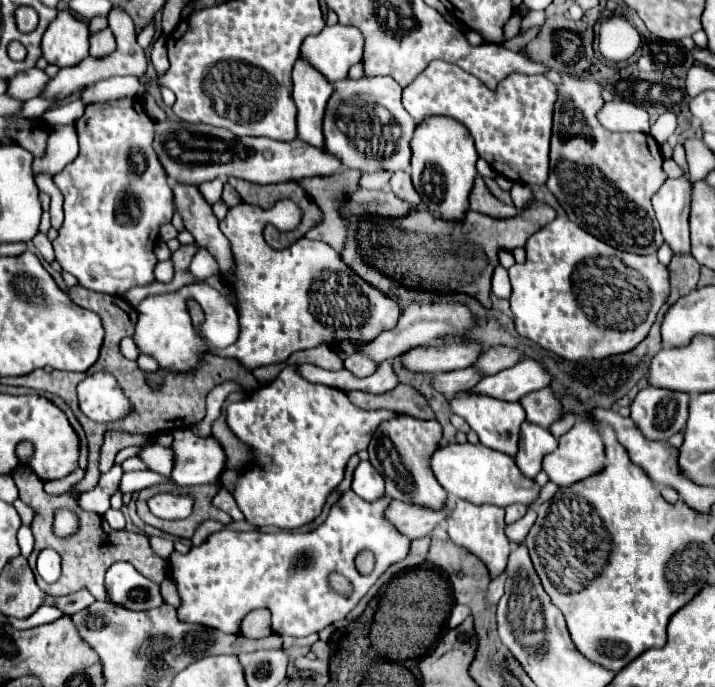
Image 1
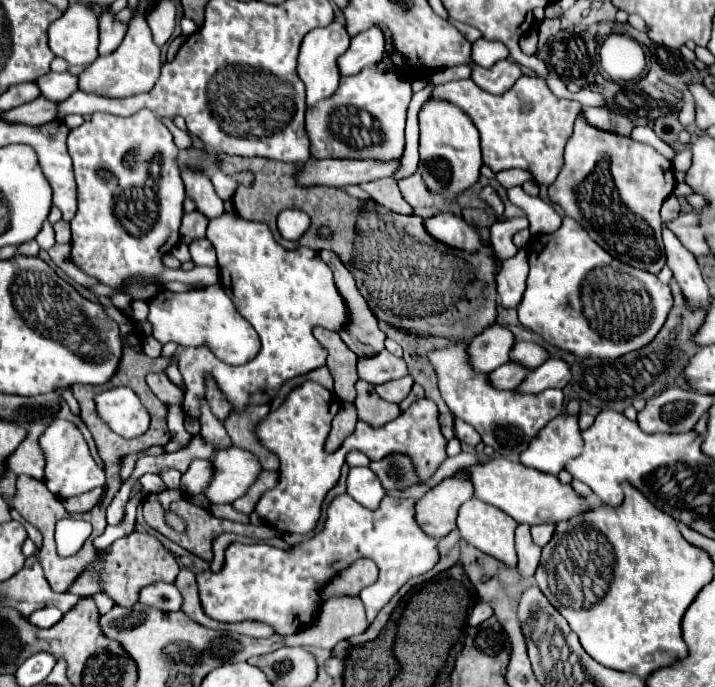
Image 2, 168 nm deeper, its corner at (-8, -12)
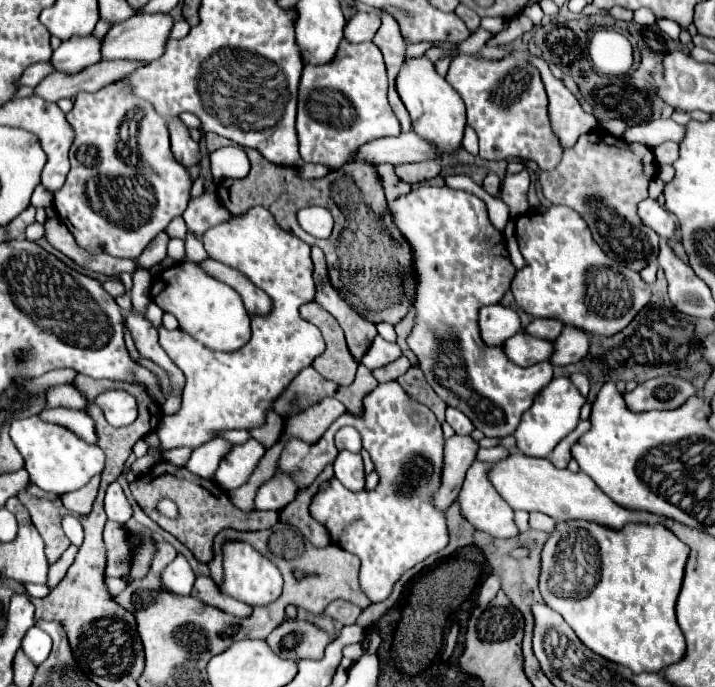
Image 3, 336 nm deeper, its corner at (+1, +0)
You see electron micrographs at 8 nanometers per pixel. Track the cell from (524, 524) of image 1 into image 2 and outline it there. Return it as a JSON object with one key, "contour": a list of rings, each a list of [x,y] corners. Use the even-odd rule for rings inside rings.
{"contour":[[[540,524],[540,526],[532,526],[530,532],[532,532],[532,540],[538,546],[546,546],[554,534],[554,526],[552,524]]]}

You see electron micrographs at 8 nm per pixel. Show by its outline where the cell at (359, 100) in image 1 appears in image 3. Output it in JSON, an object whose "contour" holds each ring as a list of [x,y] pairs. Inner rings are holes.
{"contour":[[[373,42],[365,44],[345,44],[337,50],[337,56],[323,66],[305,66],[299,86],[299,108],[297,108],[297,136],[299,136],[299,152],[303,162],[317,162],[325,164],[333,170],[343,166],[351,160],[353,152],[369,140],[383,138],[383,136],[397,136],[399,120],[393,114],[387,102],[387,68],[383,62],[381,50]]]}

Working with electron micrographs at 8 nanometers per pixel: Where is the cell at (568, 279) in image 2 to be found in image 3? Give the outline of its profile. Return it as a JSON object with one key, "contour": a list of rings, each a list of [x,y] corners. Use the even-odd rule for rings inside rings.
{"contour":[[[551,206],[549,210],[523,214],[515,222],[515,236],[519,250],[525,258],[525,266],[517,270],[511,282],[515,304],[533,318],[553,318],[565,326],[575,326],[587,334],[613,336],[621,332],[653,296],[653,286],[645,284],[639,272],[633,272],[625,264],[611,260],[593,240],[585,220],[567,206]]]}

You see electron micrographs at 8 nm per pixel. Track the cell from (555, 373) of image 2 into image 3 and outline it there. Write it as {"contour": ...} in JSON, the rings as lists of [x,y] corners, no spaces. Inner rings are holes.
{"contour":[[[565,326],[563,332],[559,334],[557,340],[553,340],[553,354],[549,362],[553,366],[567,366],[573,362],[579,362],[587,348],[589,348],[589,334],[587,332],[577,332],[577,328]]]}

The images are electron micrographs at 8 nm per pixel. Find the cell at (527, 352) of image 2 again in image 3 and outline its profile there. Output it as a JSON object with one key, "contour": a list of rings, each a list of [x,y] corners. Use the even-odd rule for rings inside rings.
{"contour":[[[533,320],[523,332],[541,340],[555,340],[563,330],[563,324],[559,320]]]}

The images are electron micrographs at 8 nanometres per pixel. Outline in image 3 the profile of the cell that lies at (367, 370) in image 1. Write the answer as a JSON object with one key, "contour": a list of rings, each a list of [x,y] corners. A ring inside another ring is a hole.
{"contour":[[[375,336],[371,348],[365,352],[365,356],[361,358],[361,364],[367,366],[369,370],[375,370],[375,368],[381,368],[381,366],[387,366],[389,362],[397,360],[401,356],[401,348],[397,344],[391,344],[391,342],[385,342],[381,336]]]}

